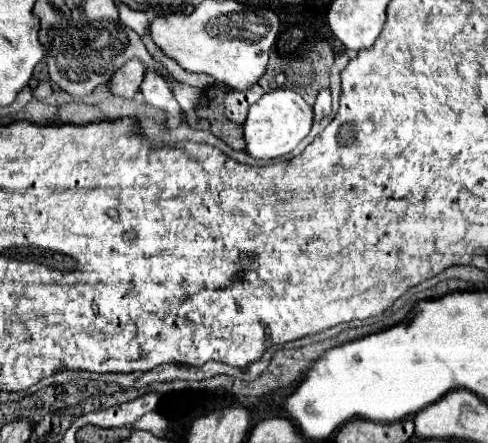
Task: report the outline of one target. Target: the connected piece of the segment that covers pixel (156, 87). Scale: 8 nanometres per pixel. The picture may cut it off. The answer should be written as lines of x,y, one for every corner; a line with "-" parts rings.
146,71
144,81
140,85
140,91
144,95
144,101
160,111
166,113
166,121
162,123
166,131
176,129
182,123
182,107
178,105
170,85
156,73

